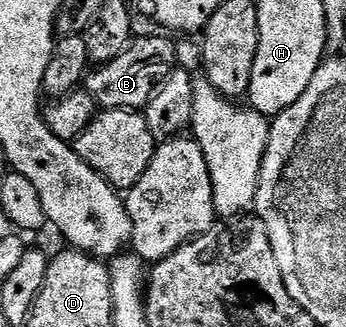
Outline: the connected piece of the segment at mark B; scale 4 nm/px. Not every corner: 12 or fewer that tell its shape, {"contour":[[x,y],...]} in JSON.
{"contour":[[137,36],[82,85],[101,110],[143,110],[177,68],[167,36]]}

